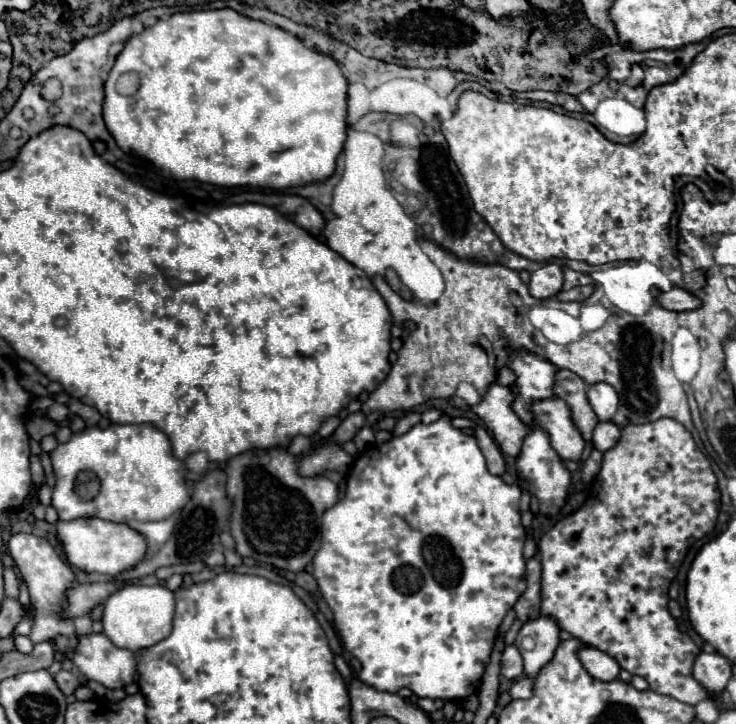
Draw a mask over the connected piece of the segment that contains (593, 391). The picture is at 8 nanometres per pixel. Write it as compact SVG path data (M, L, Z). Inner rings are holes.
M603 382L593 384L593 386L589 386L587 396L601 422L613 418L613 414L617 412L617 406L619 406L619 396L617 396L615 388L611 388L611 384L603 384Z

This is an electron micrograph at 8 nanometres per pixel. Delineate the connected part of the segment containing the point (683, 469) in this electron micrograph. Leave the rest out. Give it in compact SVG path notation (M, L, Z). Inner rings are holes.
M667 418L651 424L627 424L615 448L605 452L603 466L593 480L585 504L557 520L539 540L539 560L543 564L541 614L553 616L561 630L607 652L627 672L645 678L653 692L695 706L709 698L709 692L693 678L693 660L699 648L677 628L677 622L669 614L667 590L689 546L715 528L717 514L717 478L707 456L699 452L691 432L677 420ZM651 470L659 470L663 476L651 476Z

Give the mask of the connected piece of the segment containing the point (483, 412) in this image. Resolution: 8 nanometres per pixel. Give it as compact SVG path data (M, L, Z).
M491 384L483 400L473 408L475 414L487 424L487 430L493 434L501 452L507 456L519 456L523 438L529 434L531 426L523 424L511 408L515 394L507 386Z

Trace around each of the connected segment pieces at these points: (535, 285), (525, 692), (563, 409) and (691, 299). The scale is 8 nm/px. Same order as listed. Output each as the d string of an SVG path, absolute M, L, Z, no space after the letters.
M545 264L543 268L531 274L529 292L535 298L551 298L561 292L563 286L563 270L559 264Z
M519 678L513 682L509 692L513 698L531 698L533 696L533 680L531 678Z
M549 398L533 404L535 424L549 432L551 446L563 460L579 460L585 448L581 432L571 420L571 408L561 398Z
M671 288L669 292L659 294L659 306L667 310L695 310L701 306L699 298L683 288Z

